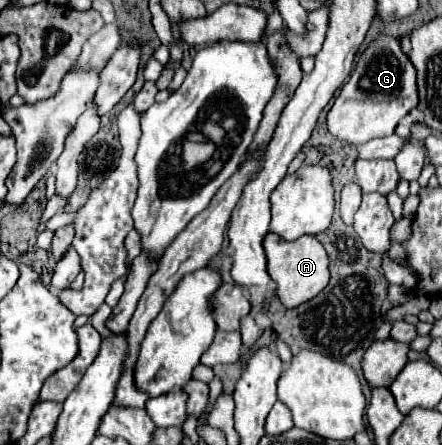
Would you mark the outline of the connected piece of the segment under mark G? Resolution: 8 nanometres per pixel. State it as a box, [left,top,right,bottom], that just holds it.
[327,34,417,146]

